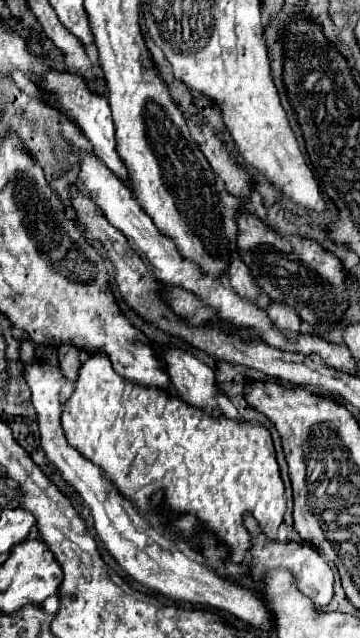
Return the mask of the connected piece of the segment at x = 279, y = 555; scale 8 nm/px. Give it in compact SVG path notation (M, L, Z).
M252 516L244 518L244 526L250 532L250 542L252 542L252 548L250 548L250 554L252 554L252 578L256 580L258 586L264 584L266 572L276 570L276 568L284 568L284 570L292 572L292 576L296 578L298 590L312 600L312 604L314 604L316 610L324 610L330 604L330 600L334 596L334 590L332 590L334 572L332 572L330 564L320 556L320 552L316 548L312 548L308 544L298 544L298 542L268 540L260 532L260 526L256 524L256 520L252 520Z

